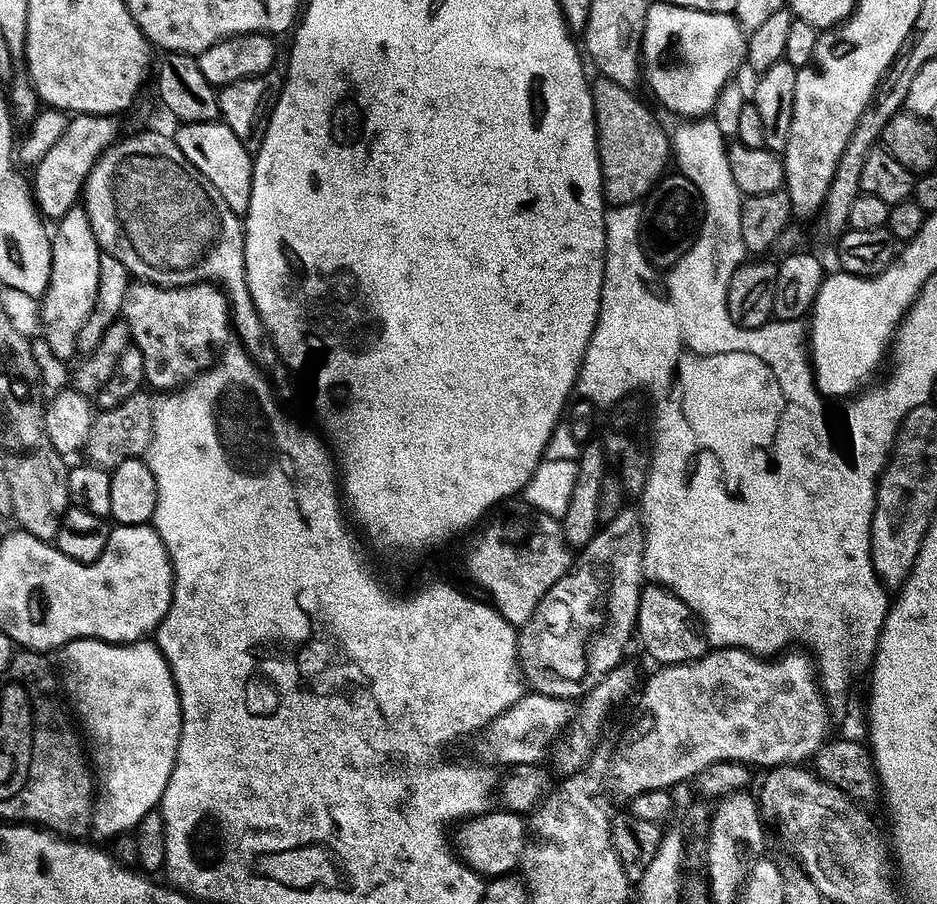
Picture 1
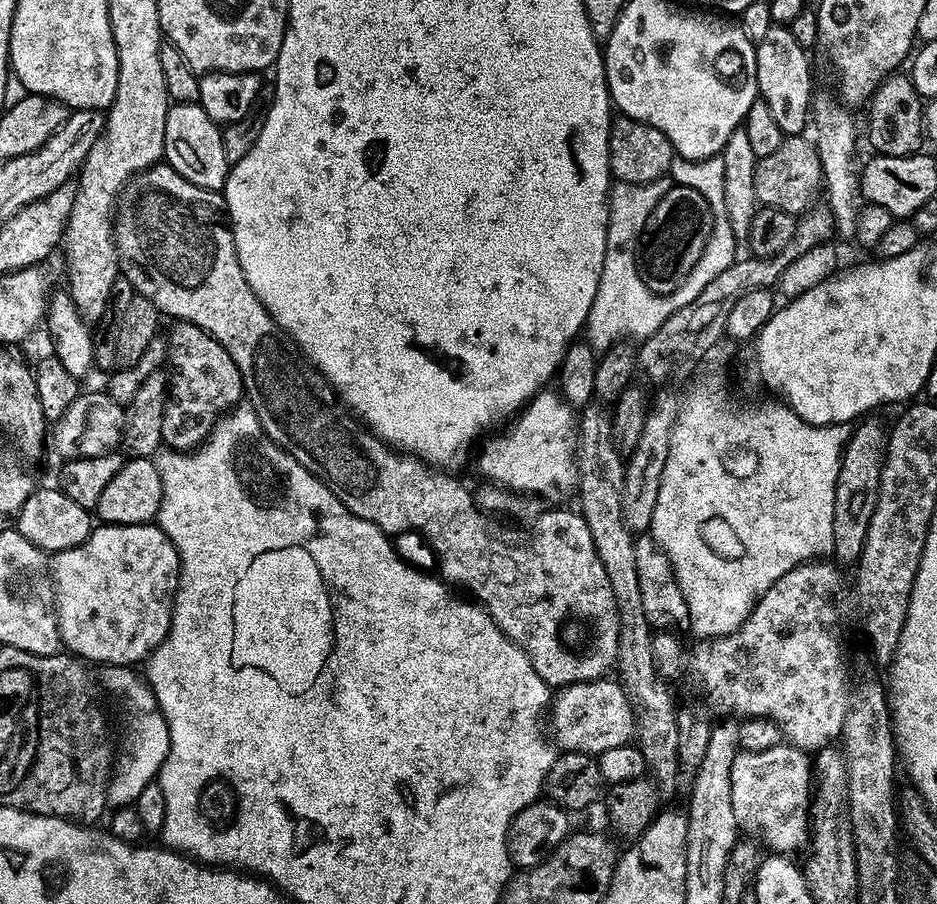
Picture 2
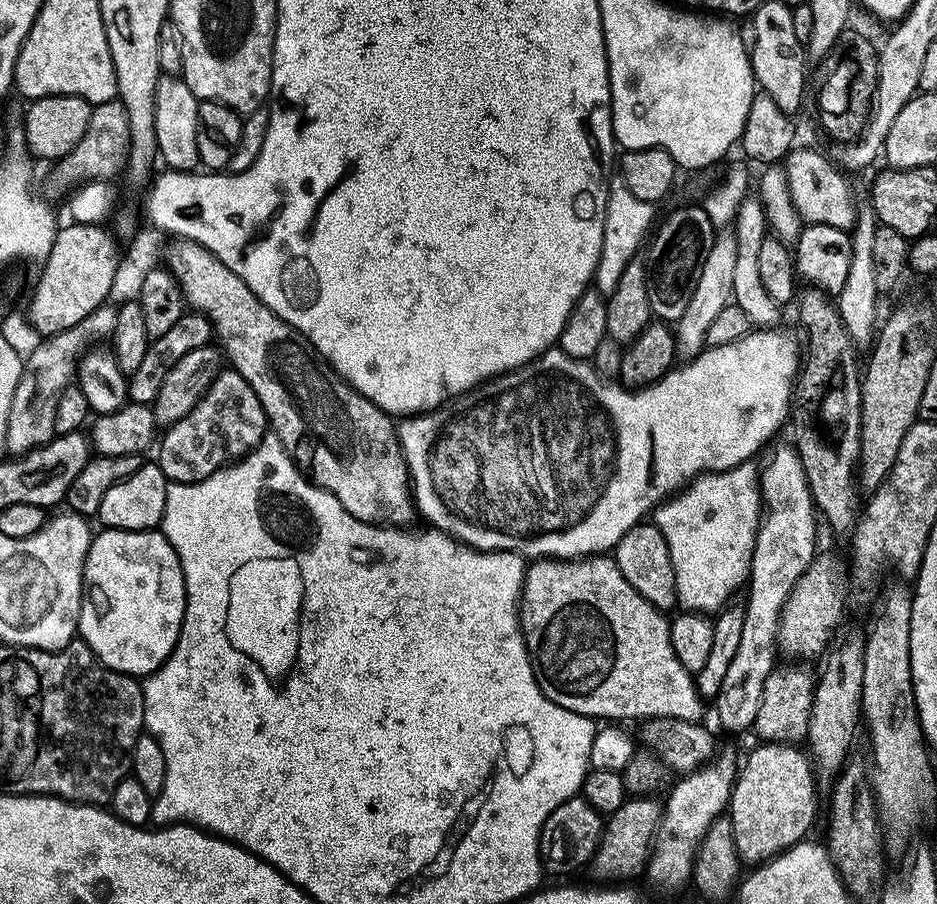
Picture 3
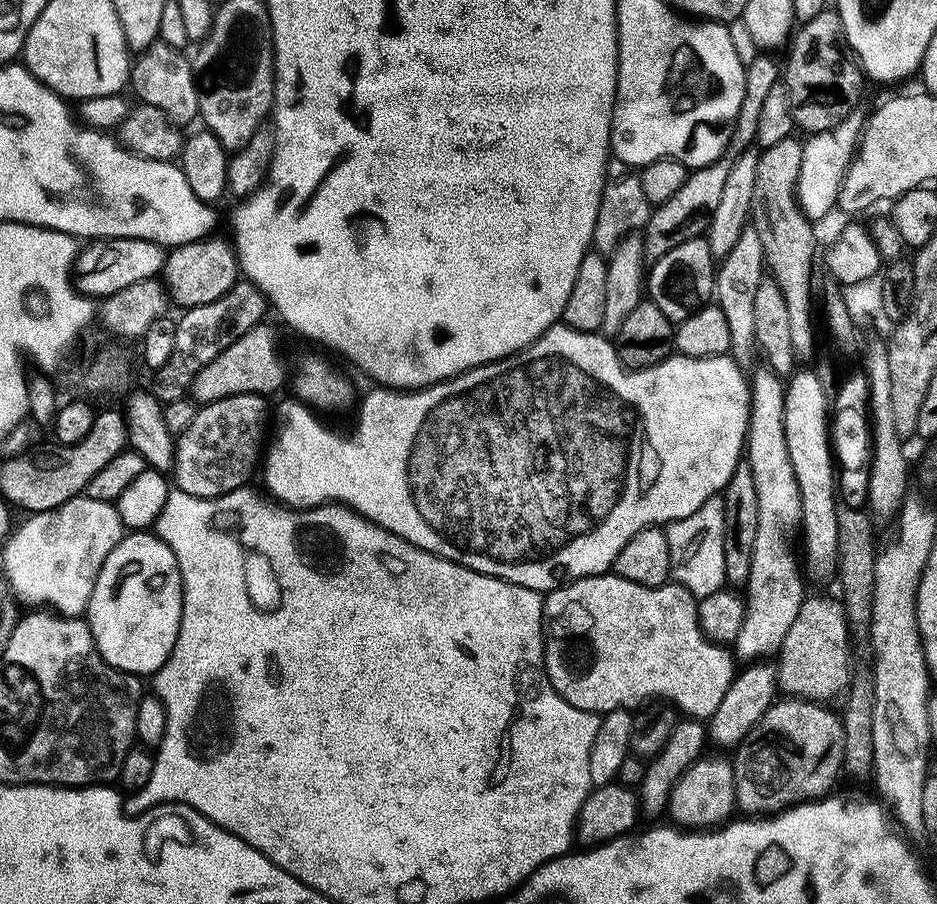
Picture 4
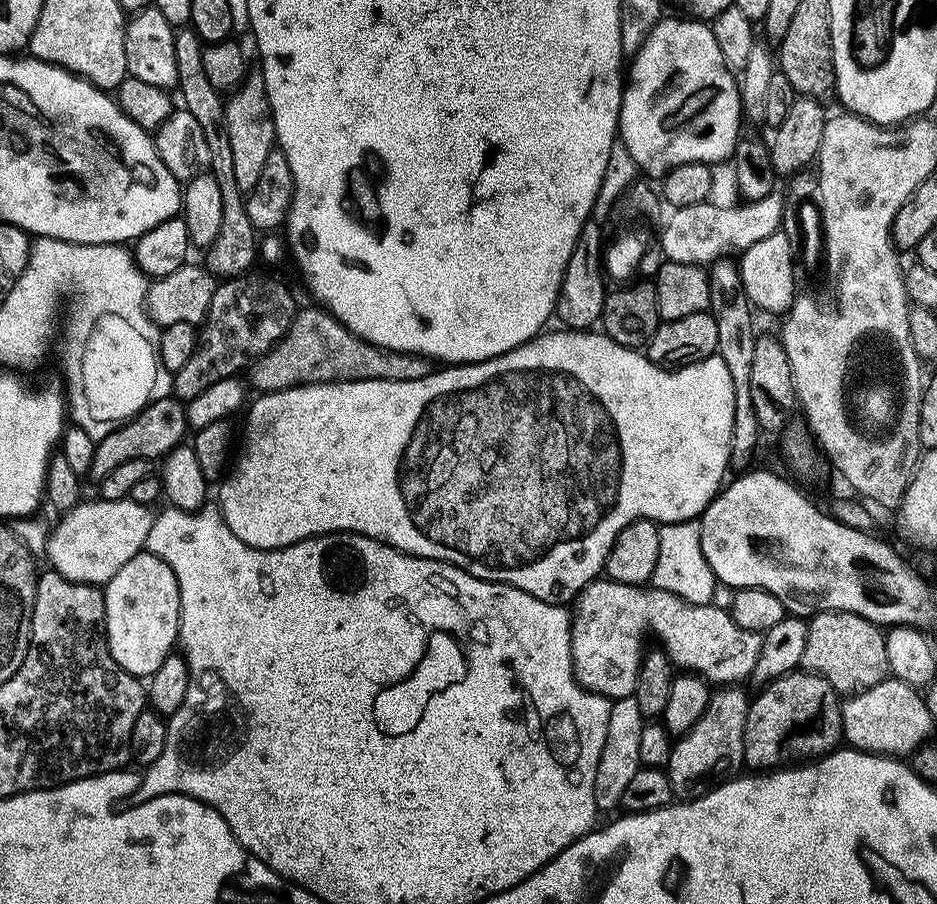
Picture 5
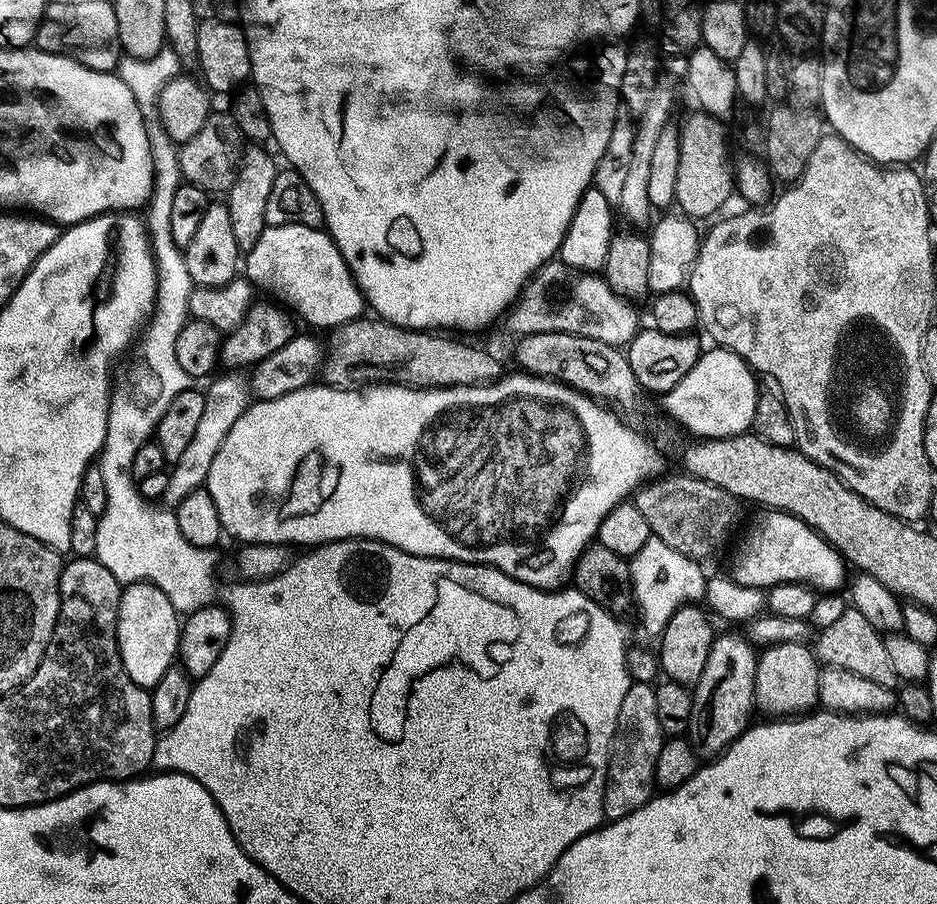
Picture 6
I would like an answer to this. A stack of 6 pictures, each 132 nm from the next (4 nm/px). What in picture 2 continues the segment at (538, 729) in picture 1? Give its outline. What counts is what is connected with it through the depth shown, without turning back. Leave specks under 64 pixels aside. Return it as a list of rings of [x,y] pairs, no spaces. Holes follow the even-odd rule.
[[[612,678],[561,688],[550,708],[551,719],[556,719],[555,743],[565,753],[581,752],[597,758],[636,740],[636,715],[633,697]]]

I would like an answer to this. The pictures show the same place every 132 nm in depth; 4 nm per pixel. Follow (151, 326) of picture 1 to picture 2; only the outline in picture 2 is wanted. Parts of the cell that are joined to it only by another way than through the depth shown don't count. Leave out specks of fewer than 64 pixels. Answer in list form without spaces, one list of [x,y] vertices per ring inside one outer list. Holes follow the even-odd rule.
[[[176,322],[171,325],[172,333],[166,338],[167,363],[170,367],[170,395],[166,406],[166,418],[162,422],[164,444],[171,451],[193,453],[200,449],[216,429],[216,425],[232,409],[241,407],[245,399],[244,379],[230,354],[210,334],[203,332],[198,326]]]

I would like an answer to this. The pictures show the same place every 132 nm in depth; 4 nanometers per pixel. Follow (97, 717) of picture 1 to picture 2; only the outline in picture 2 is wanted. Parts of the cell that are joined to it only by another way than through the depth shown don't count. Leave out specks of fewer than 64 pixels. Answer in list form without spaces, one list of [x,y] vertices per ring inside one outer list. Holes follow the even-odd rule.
[[[108,666],[103,669],[104,680],[102,676],[102,684],[105,689],[109,688],[122,703],[128,707],[128,712],[132,717],[128,720],[128,733],[124,736],[124,745],[119,745],[118,755],[114,760],[114,771],[112,780],[108,784],[108,803],[113,809],[126,808],[135,805],[136,799],[147,790],[148,787],[157,783],[162,766],[166,762],[166,758],[170,754],[170,730],[168,724],[164,721],[164,715],[160,709],[156,707],[156,695],[152,693],[152,689],[148,686],[148,681],[143,675],[140,676],[139,671],[133,670],[128,666]]]

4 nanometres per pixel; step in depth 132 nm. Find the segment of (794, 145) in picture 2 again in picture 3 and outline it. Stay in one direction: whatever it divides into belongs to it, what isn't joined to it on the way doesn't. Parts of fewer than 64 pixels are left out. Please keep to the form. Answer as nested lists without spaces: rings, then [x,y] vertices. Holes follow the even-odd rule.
[[[795,149],[784,163],[788,189],[794,206],[805,225],[830,225],[851,233],[857,222],[858,208],[845,178],[818,152]]]

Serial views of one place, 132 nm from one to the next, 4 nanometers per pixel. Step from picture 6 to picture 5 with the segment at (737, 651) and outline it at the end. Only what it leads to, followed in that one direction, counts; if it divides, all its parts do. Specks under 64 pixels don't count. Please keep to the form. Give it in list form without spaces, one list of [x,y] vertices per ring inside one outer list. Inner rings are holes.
[[[724,686],[711,693],[711,700],[698,722],[675,741],[666,765],[673,797],[677,801],[698,800],[733,775],[732,768],[743,769],[744,735],[748,725],[750,696],[740,686]]]

